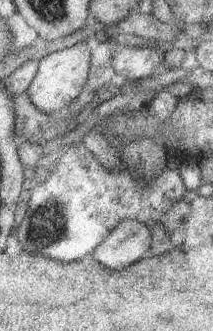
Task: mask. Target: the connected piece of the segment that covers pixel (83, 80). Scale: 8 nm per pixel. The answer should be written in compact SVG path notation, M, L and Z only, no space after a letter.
M77 44L73 48L67 48L63 52L53 52L47 58L41 60L39 66L39 74L35 76L31 88L29 88L29 96L35 102L35 106L39 106L41 110L45 110L47 114L55 112L55 117L59 116L59 110L65 111L69 104L75 103L75 98L79 98L81 90L87 84L89 78L89 68L91 68L91 54L87 48L87 44Z

